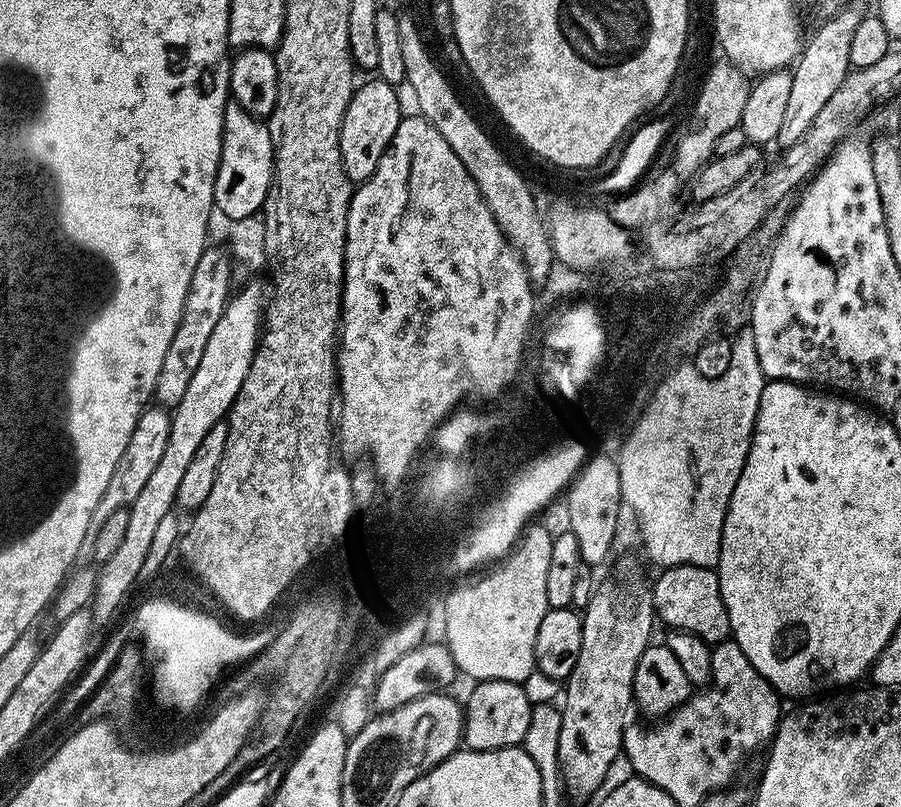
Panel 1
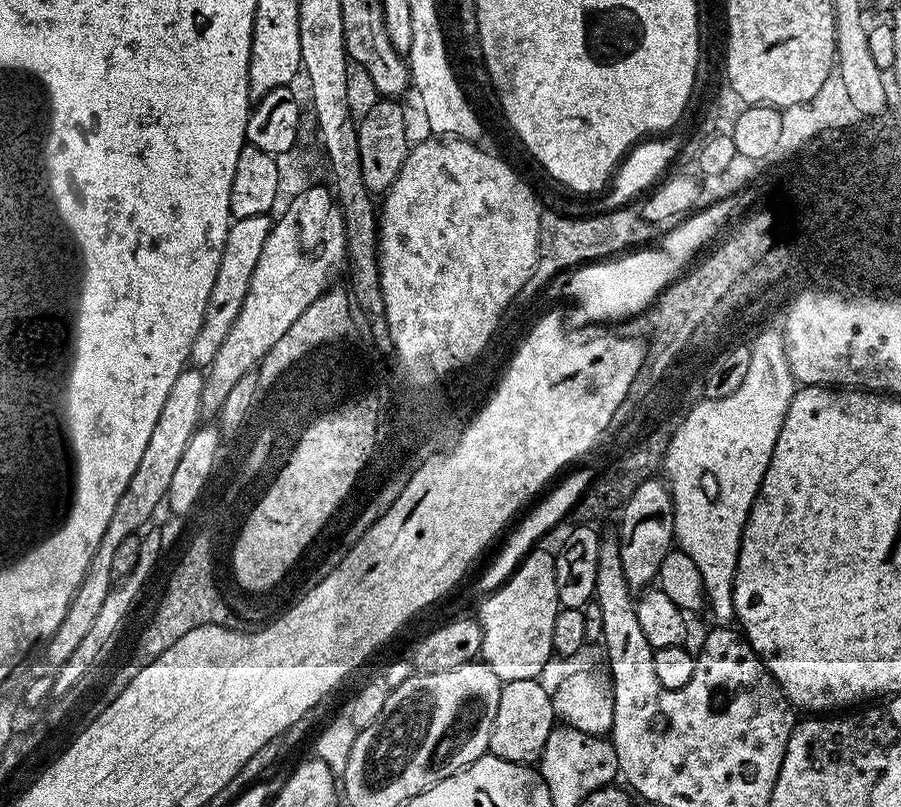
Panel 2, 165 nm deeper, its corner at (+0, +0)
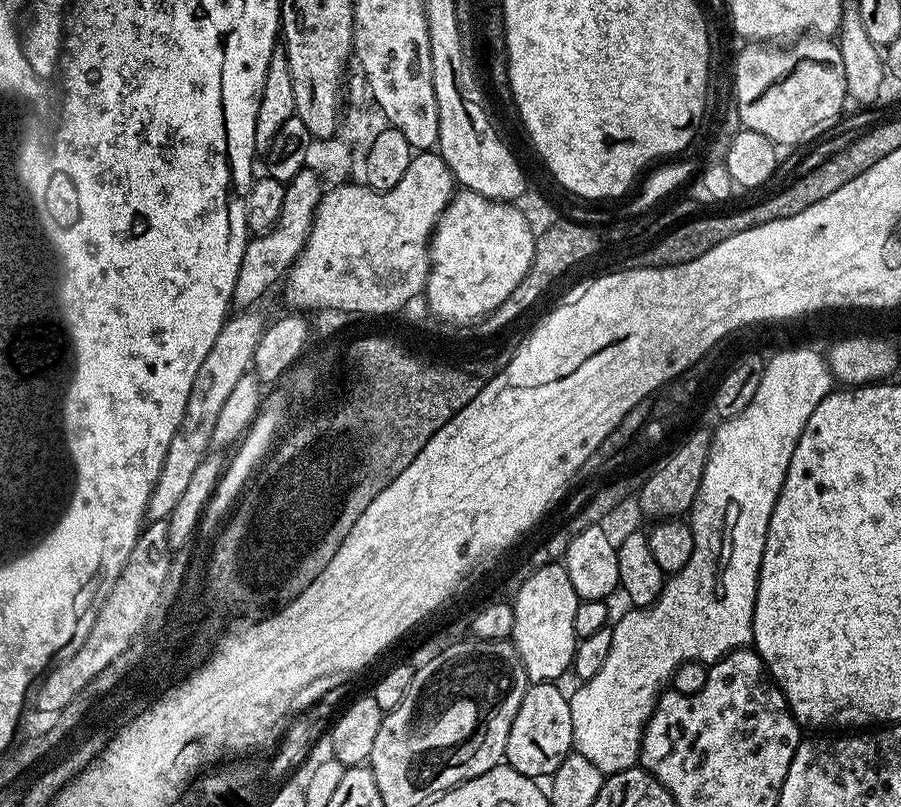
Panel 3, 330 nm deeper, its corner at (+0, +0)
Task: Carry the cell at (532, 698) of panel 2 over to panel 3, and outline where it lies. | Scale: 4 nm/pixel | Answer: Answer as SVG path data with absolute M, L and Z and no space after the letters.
M555 683L532 684L522 698L522 706L518 706L518 714L514 714L514 726L510 726L510 738L506 738L504 760L518 774L526 774L533 778L551 778L562 766L565 756L573 751L572 719L568 696Z

